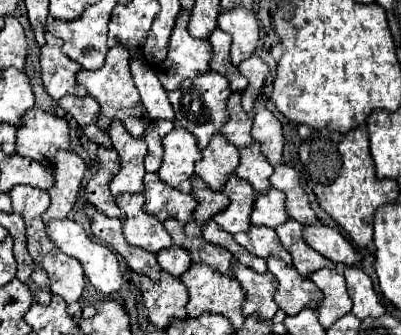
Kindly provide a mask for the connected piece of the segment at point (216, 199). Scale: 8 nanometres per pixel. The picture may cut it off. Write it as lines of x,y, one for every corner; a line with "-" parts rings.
193,177
191,183
193,183
191,195
195,197
197,207
193,211
193,219
185,223
185,233
187,237
197,237
201,235
201,225
209,221
215,213
223,211
229,205
229,199
223,193
209,189
199,177

